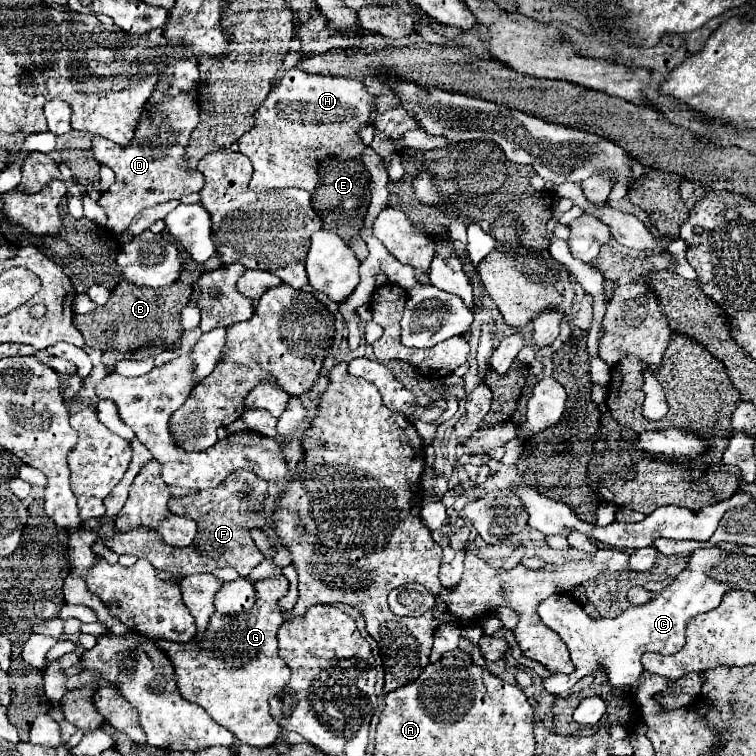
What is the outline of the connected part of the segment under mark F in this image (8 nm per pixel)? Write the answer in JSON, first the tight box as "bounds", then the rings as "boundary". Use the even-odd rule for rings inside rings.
{"bounds":[103,470,267,582],"boundary":[[[247,470],[233,472],[221,486],[211,490],[199,490],[185,498],[173,498],[169,510],[179,516],[189,516],[197,522],[197,540],[185,548],[169,546],[161,542],[161,536],[148,527],[139,527],[127,534],[117,534],[113,538],[103,538],[105,545],[117,554],[133,554],[138,559],[149,560],[157,570],[169,572],[175,576],[175,582],[181,582],[189,574],[213,572],[217,568],[235,568],[241,576],[247,576],[261,560],[261,552],[255,550],[251,538],[253,528],[265,526],[265,500],[267,484],[263,478]]]}

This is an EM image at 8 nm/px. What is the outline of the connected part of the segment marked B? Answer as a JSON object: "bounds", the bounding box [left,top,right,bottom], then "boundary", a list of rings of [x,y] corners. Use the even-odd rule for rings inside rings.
{"bounds":[73,280,191,352],"boundary":[[[177,280],[177,282],[173,282],[173,284],[165,286],[165,288],[147,288],[147,286],[133,286],[129,282],[119,282],[105,306],[95,308],[91,314],[83,314],[83,316],[75,314],[73,316],[73,324],[83,334],[85,344],[91,346],[91,348],[99,348],[99,350],[107,350],[107,346],[113,346],[115,350],[129,352],[129,350],[141,348],[141,346],[145,346],[149,342],[155,342],[155,340],[161,340],[165,346],[171,346],[181,336],[181,310],[187,306],[189,296],[191,296],[191,286],[181,282],[181,280]],[[107,330],[113,332],[113,342],[107,344],[107,346],[101,346],[99,344],[99,336],[103,332],[107,332]]]}

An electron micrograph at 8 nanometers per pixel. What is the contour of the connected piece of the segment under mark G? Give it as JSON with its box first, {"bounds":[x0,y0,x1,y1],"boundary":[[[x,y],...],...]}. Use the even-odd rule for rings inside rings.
{"bounds":[155,576,291,746],"boundary":[[[285,576],[277,578],[267,578],[255,582],[257,590],[257,606],[249,614],[233,614],[233,616],[223,616],[223,614],[213,614],[209,630],[201,642],[201,648],[195,646],[195,642],[189,644],[177,644],[169,640],[155,640],[165,654],[169,654],[173,666],[175,666],[175,680],[185,698],[191,702],[203,706],[221,726],[231,730],[235,738],[249,746],[269,746],[275,742],[277,734],[281,732],[281,726],[275,722],[275,718],[269,714],[269,698],[273,694],[279,694],[285,688],[285,682],[291,678],[289,666],[277,656],[277,630],[283,624],[281,610],[277,606],[277,600],[287,594],[289,582]]]}

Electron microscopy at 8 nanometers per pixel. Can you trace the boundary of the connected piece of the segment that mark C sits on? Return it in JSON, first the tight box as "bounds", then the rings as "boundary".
{"bounds":[537,546,743,696],"boundary":[[[723,546],[697,548],[689,558],[689,564],[695,570],[685,568],[655,600],[641,606],[633,606],[623,614],[619,614],[617,618],[591,618],[583,610],[583,606],[575,598],[569,598],[569,594],[565,592],[553,594],[545,602],[539,602],[537,606],[539,618],[547,628],[551,628],[561,636],[561,640],[567,644],[571,652],[571,662],[575,664],[575,672],[555,674],[543,680],[545,690],[555,696],[567,696],[571,694],[571,686],[579,682],[583,676],[587,676],[591,670],[595,670],[599,664],[603,664],[605,670],[609,672],[609,680],[613,686],[621,686],[621,684],[631,686],[643,672],[641,656],[645,652],[657,652],[657,654],[679,652],[685,644],[685,630],[689,620],[701,612],[709,612],[717,608],[725,594],[715,584],[715,580],[707,578],[707,574],[697,570],[715,568],[719,566],[719,562],[727,562],[729,554],[743,556],[741,552],[729,552]]]}

